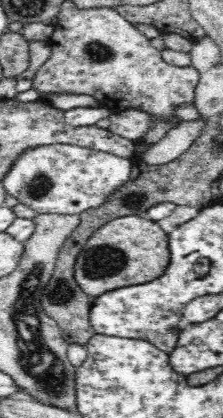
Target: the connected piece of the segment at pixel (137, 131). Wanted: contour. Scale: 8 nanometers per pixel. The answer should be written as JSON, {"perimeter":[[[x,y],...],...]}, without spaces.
{"perimeter":[[[135,108],[119,113],[113,111],[107,119],[110,121],[109,131],[137,143],[154,122],[150,114]]]}

